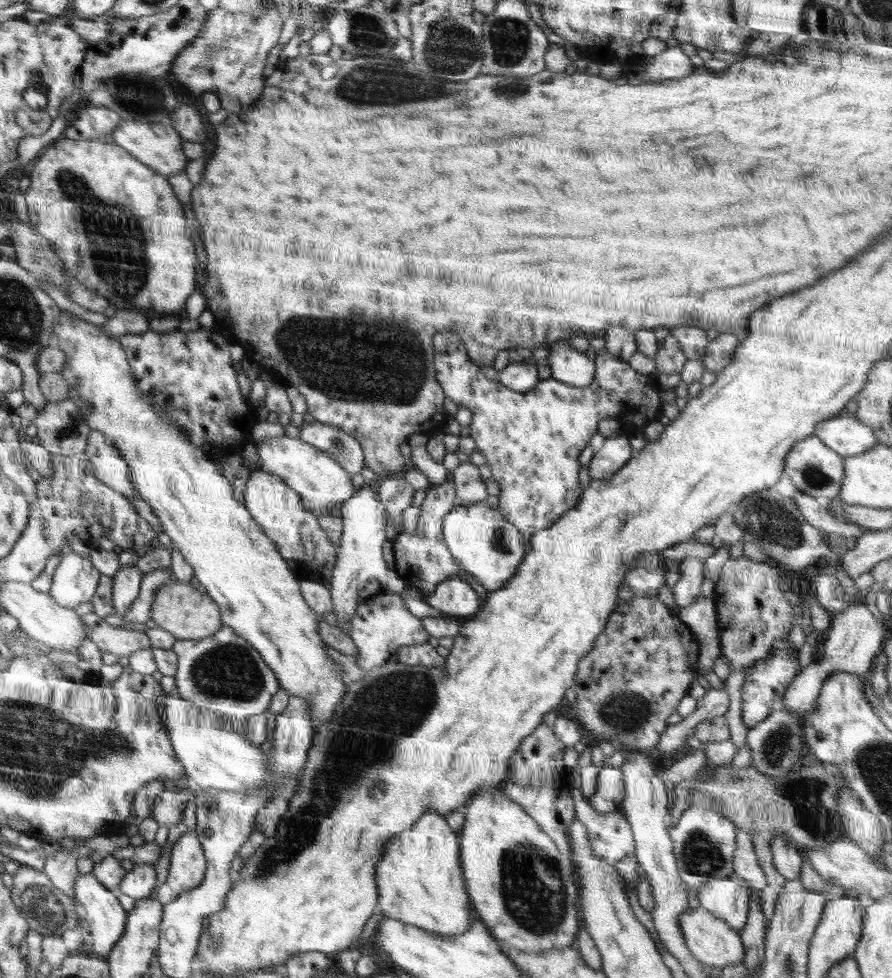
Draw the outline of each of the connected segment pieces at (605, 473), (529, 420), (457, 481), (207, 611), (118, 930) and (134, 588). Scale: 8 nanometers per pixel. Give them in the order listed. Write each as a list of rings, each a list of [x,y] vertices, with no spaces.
[[[625,435],[605,438],[600,450],[594,453],[588,463],[590,480],[610,480],[615,472],[631,460],[633,452],[628,440]]]
[[[440,332],[433,338],[433,368],[438,386],[442,387],[446,398],[450,398],[460,407],[466,407],[472,412],[471,433],[479,450],[486,456],[492,479],[500,486],[497,508],[502,516],[523,535],[524,541],[530,540],[536,532],[549,528],[556,520],[576,507],[582,495],[578,472],[580,453],[590,442],[590,438],[598,433],[599,420],[613,418],[621,422],[631,422],[636,425],[646,425],[658,408],[664,408],[660,400],[659,388],[654,384],[651,374],[638,374],[627,361],[620,360],[604,351],[598,352],[593,360],[596,364],[595,378],[582,387],[575,387],[547,378],[539,380],[534,388],[526,392],[516,392],[504,386],[498,380],[485,377],[482,366],[473,362],[467,353],[463,340],[450,332]]]
[[[471,462],[460,463],[454,470],[455,504],[472,506],[488,498],[486,481],[480,477],[478,467]]]
[[[169,580],[156,593],[150,620],[159,628],[170,632],[177,640],[200,640],[212,636],[223,626],[218,605],[200,589],[189,583]]]
[[[79,874],[76,877],[73,893],[78,904],[82,905],[85,912],[79,926],[82,926],[82,946],[80,949],[88,954],[102,957],[104,960],[115,948],[125,934],[127,924],[127,912],[124,911],[117,899],[117,893],[103,885],[96,877],[90,874]]]
[[[137,566],[120,568],[113,576],[113,603],[116,616],[122,618],[141,590],[144,573]]]

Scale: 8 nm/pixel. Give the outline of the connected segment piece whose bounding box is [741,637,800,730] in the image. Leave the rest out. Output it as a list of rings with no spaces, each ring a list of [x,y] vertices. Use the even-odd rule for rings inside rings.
[[[778,639],[765,658],[759,659],[748,669],[741,683],[742,712],[741,721],[747,730],[760,724],[773,708],[782,706],[785,692],[793,678],[800,672],[798,650],[789,646],[789,640]]]

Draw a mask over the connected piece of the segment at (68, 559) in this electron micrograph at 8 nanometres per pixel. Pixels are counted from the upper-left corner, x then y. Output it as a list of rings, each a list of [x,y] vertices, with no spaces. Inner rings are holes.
[[[68,550],[54,571],[48,593],[60,606],[74,609],[92,598],[100,579],[101,574],[90,565],[88,554],[78,555]]]

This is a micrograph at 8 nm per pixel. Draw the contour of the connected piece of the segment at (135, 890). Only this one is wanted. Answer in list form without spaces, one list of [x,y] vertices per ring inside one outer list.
[[[135,863],[119,884],[118,892],[136,900],[144,899],[153,893],[157,885],[155,864]]]

